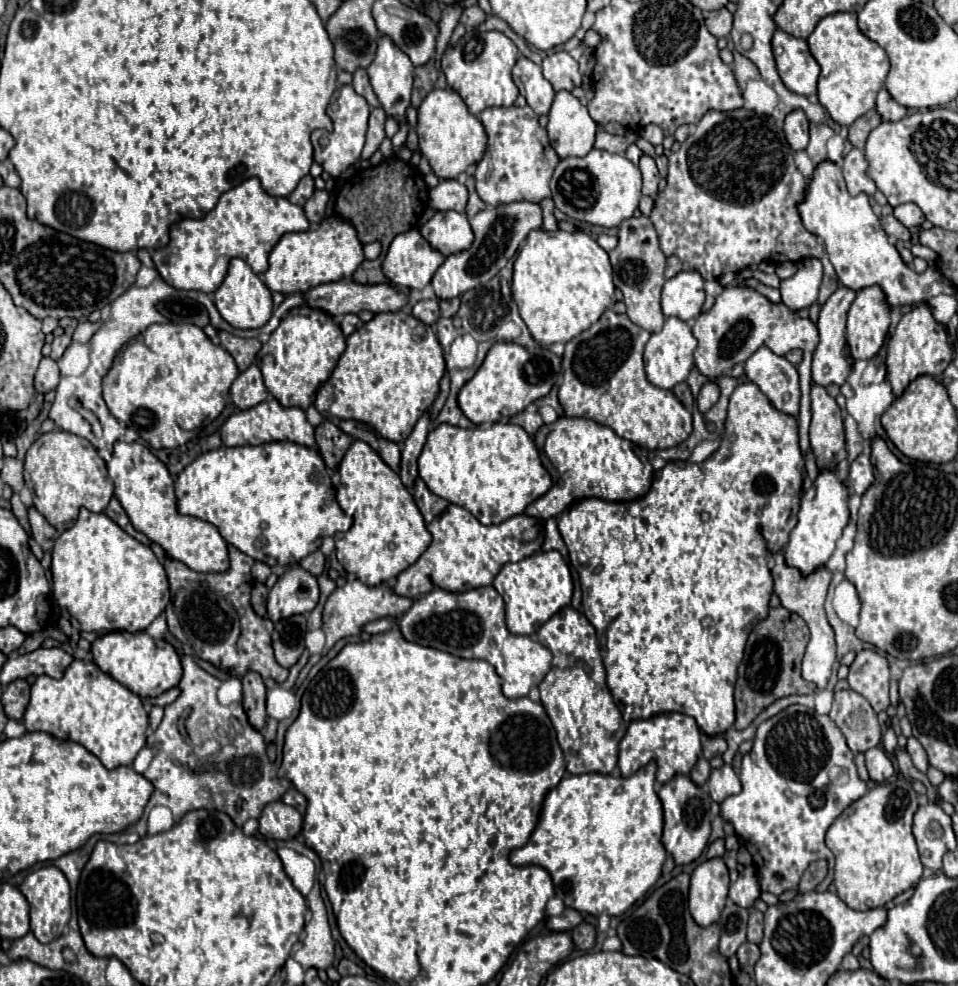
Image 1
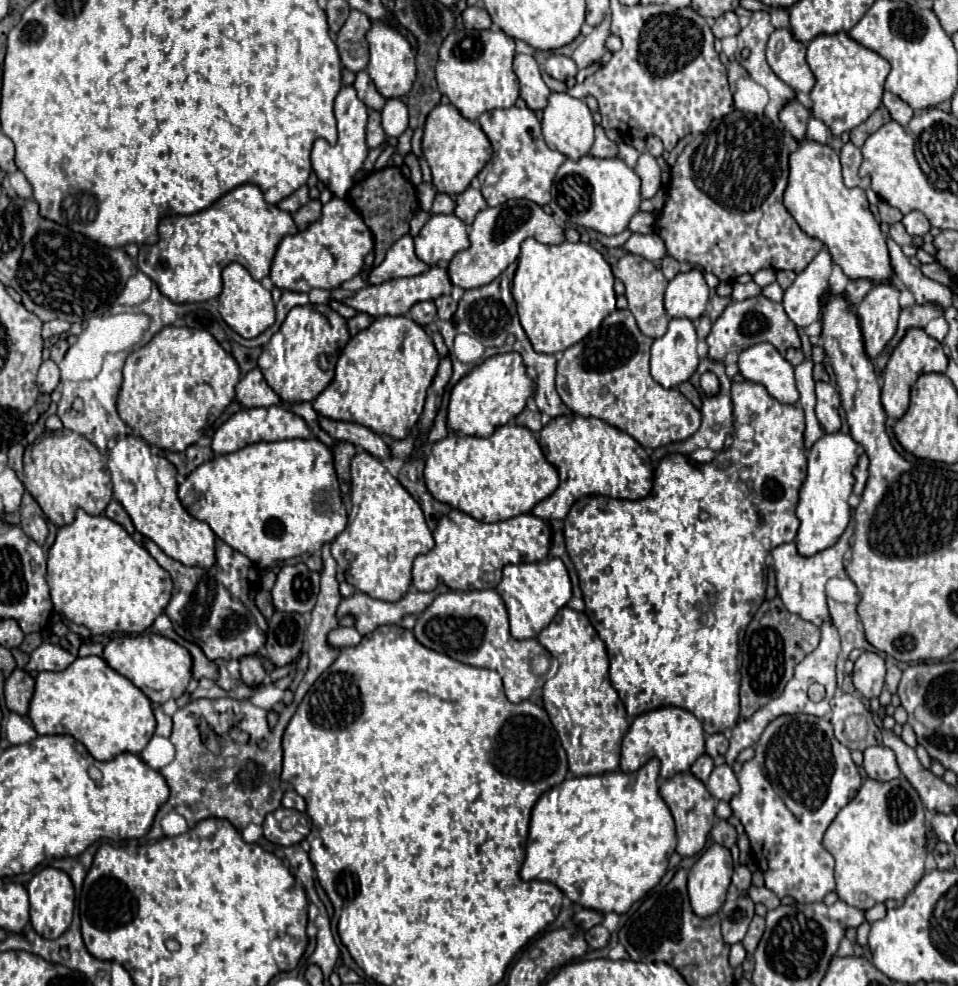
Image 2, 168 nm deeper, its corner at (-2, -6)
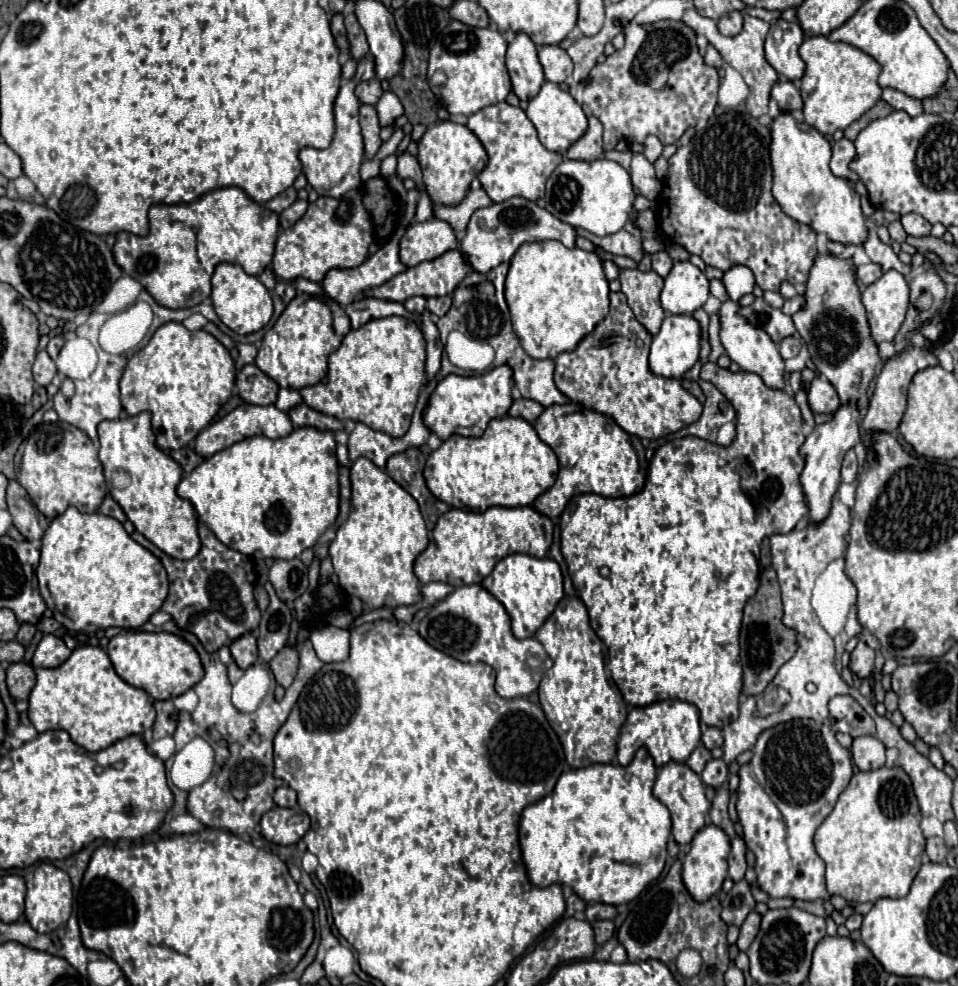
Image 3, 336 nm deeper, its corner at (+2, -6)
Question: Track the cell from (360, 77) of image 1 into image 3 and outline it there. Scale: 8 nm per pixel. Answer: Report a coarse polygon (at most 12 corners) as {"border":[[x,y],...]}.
{"border":[[378,80],[360,82],[354,90],[362,104],[380,100],[382,86]]}

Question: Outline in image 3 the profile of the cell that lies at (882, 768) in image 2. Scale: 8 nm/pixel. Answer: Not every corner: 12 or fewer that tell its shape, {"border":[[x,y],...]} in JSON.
{"border":[[876,736],[852,742],[852,760],[860,770],[884,766],[886,746]]}

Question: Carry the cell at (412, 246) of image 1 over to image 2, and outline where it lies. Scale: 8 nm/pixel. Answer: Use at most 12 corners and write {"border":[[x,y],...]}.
{"border":[[408,234],[392,244],[368,284],[424,274]]}

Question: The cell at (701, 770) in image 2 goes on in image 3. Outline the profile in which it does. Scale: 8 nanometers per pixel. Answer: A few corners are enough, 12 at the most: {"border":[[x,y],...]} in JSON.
{"border":[[704,744],[686,760],[696,774],[700,774],[710,758],[710,750]]}

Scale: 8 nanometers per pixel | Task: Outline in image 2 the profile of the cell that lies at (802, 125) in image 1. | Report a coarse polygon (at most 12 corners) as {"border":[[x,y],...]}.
{"border":[[798,100],[780,112],[784,130],[798,142],[806,136],[810,112]]}

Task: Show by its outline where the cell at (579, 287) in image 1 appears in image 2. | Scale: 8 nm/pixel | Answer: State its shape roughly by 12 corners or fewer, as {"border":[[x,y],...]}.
{"border":[[526,238],[512,284],[536,352],[562,352],[616,310],[584,242]]}

